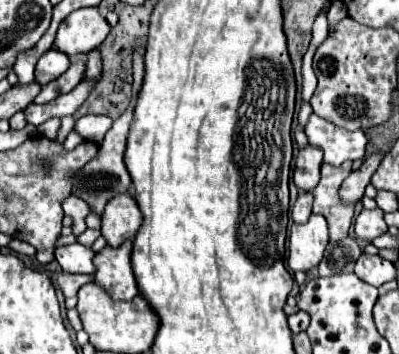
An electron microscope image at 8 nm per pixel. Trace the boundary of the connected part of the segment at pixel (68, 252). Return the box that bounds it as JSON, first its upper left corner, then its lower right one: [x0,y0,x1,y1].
[55,242,95,274]

